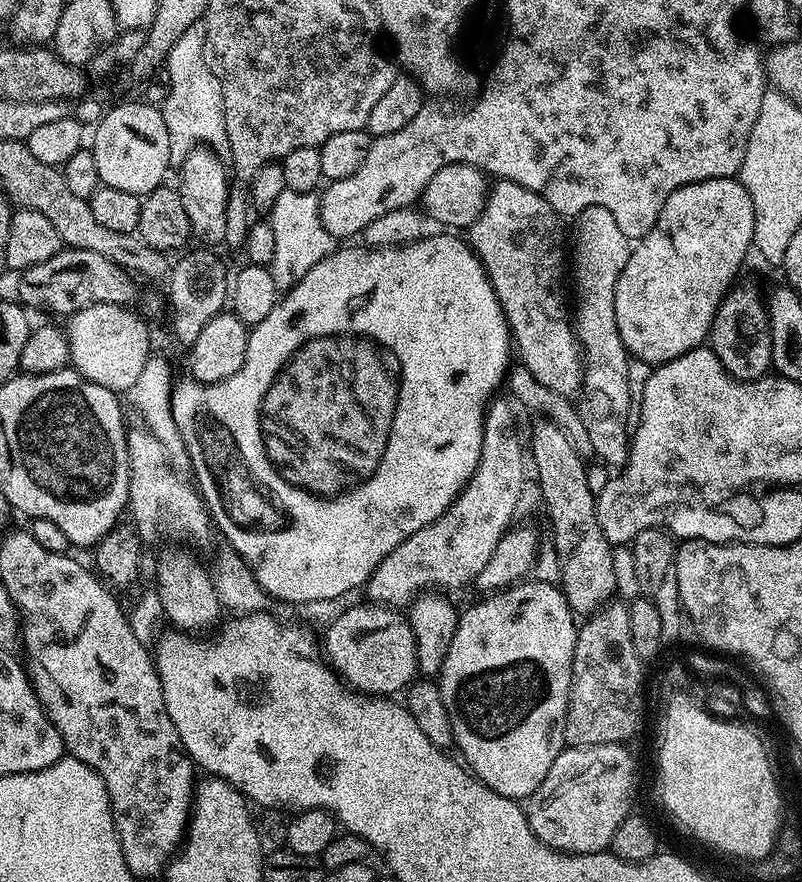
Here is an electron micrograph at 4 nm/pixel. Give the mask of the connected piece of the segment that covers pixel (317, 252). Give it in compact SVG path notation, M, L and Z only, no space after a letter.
M286 190L278 194L268 215L268 223L274 232L274 258L268 269L276 290L285 292L292 289L318 261L335 249L336 240L322 226L320 204L311 192Z

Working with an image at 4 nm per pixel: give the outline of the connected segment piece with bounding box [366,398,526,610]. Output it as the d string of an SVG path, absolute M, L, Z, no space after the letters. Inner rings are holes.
M500 398L493 399L484 414L484 433L478 464L468 484L458 494L458 498L443 512L438 519L430 522L422 530L410 534L406 542L399 544L372 571L372 577L366 585L367 599L373 604L383 604L397 610L407 609L408 605L425 590L449 590L460 588L463 584L471 585L476 576L490 562L490 554L494 554L494 546L508 531L512 515L517 515L517 502L521 489L525 486L524 464L526 468L526 448L520 445L520 436L516 433L516 416L512 408Z

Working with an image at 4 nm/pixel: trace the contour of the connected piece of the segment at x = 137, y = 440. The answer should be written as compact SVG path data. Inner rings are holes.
M143 426L129 427L128 469L130 470L130 490L127 511L132 512L131 523L145 545L156 544L163 536L185 536L188 540L204 540L208 536L209 509L204 509L205 497L195 487L191 488L172 469L173 461L168 451Z

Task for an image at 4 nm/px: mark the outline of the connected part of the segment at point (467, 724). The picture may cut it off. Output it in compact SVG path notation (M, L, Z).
M517 582L510 588L485 595L480 598L484 600L470 605L465 612L463 609L459 613L454 630L454 642L450 642L450 650L446 650L446 658L442 662L442 670L438 677L442 706L446 706L446 714L450 718L455 751L458 750L464 755L462 757L463 763L467 765L477 780L482 781L490 790L517 802L527 801L528 797L534 794L535 790L542 784L543 778L546 777L546 772L550 770L555 756L565 747L564 715L568 709L568 691L572 681L572 659L574 658L574 646L576 645L576 633L578 631L573 610L555 583L528 583Z

